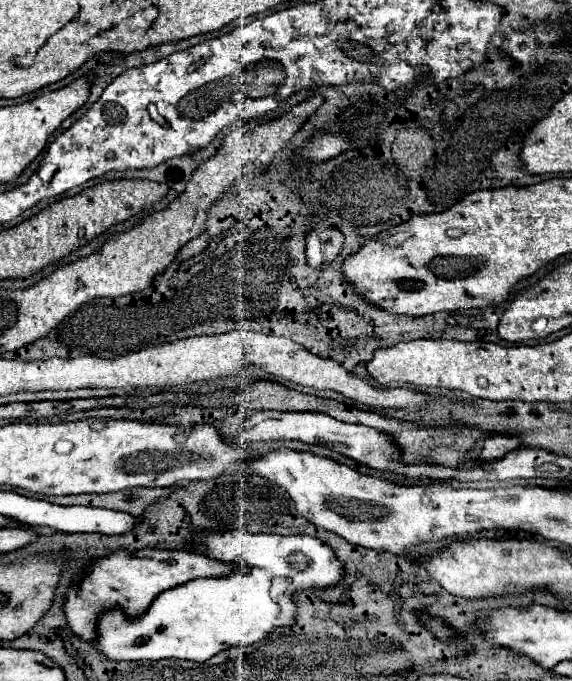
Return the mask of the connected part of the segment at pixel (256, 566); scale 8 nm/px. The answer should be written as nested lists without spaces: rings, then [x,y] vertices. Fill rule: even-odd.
[[[224,532],[224,536],[212,536],[206,534],[198,540],[198,544],[204,550],[204,554],[234,562],[238,566],[246,566],[248,570],[236,568],[230,578],[198,578],[188,584],[170,588],[162,592],[148,612],[144,612],[138,618],[126,618],[120,610],[104,612],[102,620],[98,620],[98,640],[96,648],[110,660],[162,660],[162,658],[180,658],[180,660],[192,660],[192,662],[206,662],[208,658],[216,656],[222,650],[228,650],[232,646],[252,646],[254,642],[264,640],[274,632],[274,628],[280,626],[294,626],[296,622],[296,602],[284,600],[282,604],[276,604],[270,596],[270,584],[274,576],[290,576],[294,580],[292,584],[292,596],[302,590],[326,590],[332,586],[338,586],[340,580],[344,580],[344,562],[336,560],[336,552],[322,540],[314,536],[276,536],[276,534],[250,534],[250,532]]]

